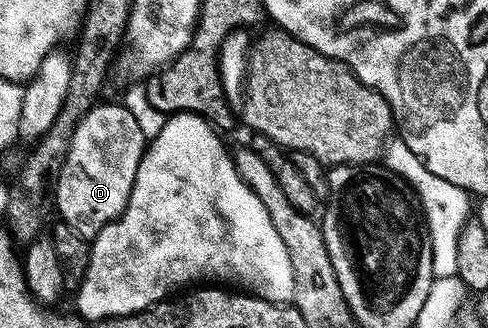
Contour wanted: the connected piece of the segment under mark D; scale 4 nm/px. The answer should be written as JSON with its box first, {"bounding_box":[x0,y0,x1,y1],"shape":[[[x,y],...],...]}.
{"bounding_box":[54,104,145,240],"shape":[[[123,104],[94,105],[73,132],[71,147],[62,161],[60,176],[56,182],[54,209],[57,214],[59,210],[58,217],[61,221],[75,230],[80,237],[90,240],[101,232],[101,228],[105,228],[105,224],[109,224],[114,218],[119,218],[133,192],[137,168],[143,159],[144,149],[145,139],[141,127]]]}

